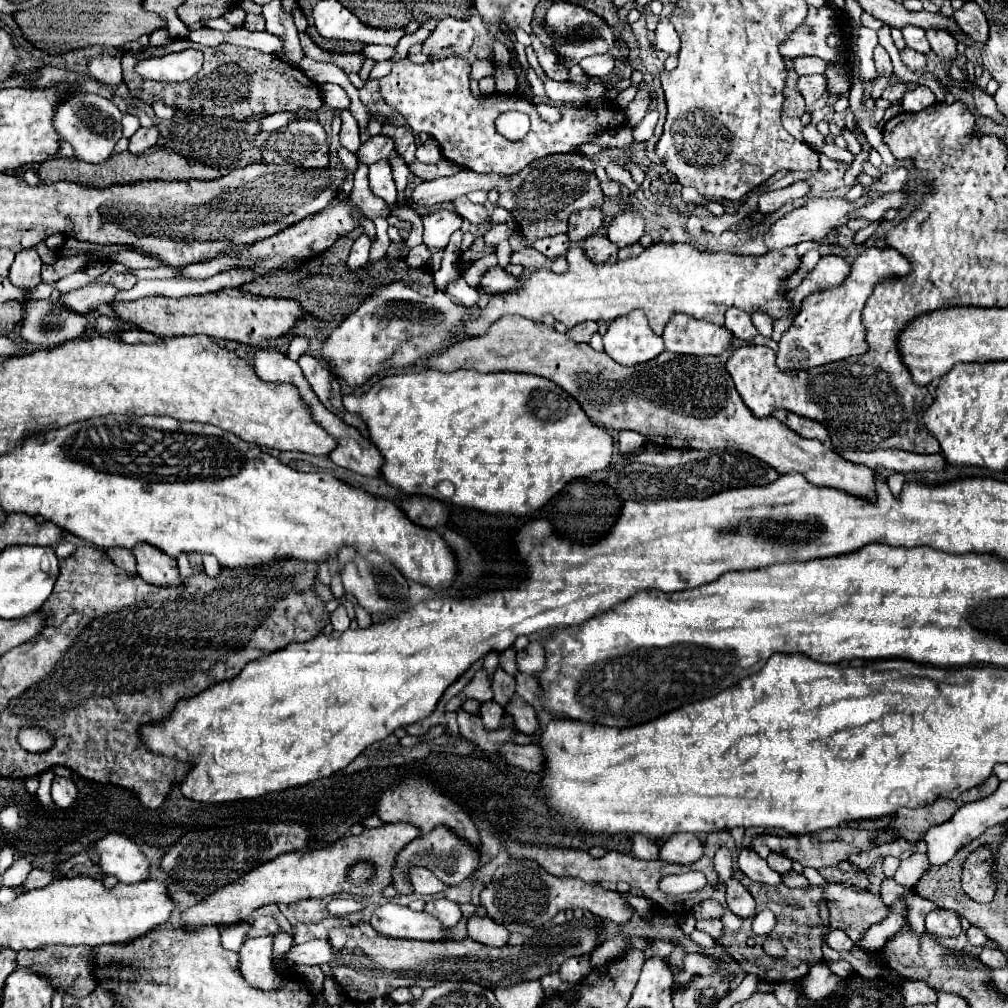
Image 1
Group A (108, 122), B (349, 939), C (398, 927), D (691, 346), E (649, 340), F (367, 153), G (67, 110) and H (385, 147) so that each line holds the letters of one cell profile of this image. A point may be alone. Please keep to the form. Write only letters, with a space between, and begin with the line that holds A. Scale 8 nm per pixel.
A G
B
C
D
E
F H

